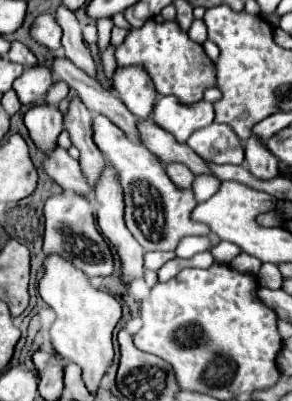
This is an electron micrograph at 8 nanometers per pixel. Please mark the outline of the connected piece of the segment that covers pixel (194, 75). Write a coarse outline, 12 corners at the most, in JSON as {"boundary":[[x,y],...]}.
{"boundary":[[146,21],[116,47],[160,95],[200,101],[214,63],[174,21]]}

